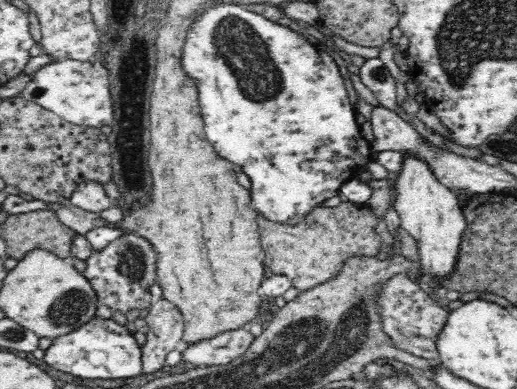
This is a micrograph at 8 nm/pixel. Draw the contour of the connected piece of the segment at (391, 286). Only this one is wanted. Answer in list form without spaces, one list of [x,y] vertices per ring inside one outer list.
[[[407,273],[395,274],[381,286],[378,306],[383,329],[391,336],[395,347],[423,359],[439,361],[437,341],[441,330],[446,326],[448,312],[427,292],[421,290],[418,281],[411,280]]]

